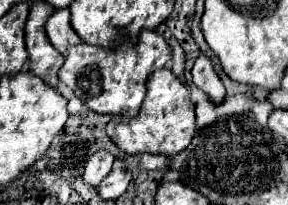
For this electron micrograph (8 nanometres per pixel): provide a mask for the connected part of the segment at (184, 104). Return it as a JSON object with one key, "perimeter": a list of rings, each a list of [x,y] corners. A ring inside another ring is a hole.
{"perimeter":[[[159,69],[149,77],[147,97],[137,117],[133,119],[113,117],[107,123],[107,135],[127,155],[139,153],[177,155],[191,143],[193,133],[195,133],[195,103],[193,99],[189,99],[189,89],[169,69]]]}

